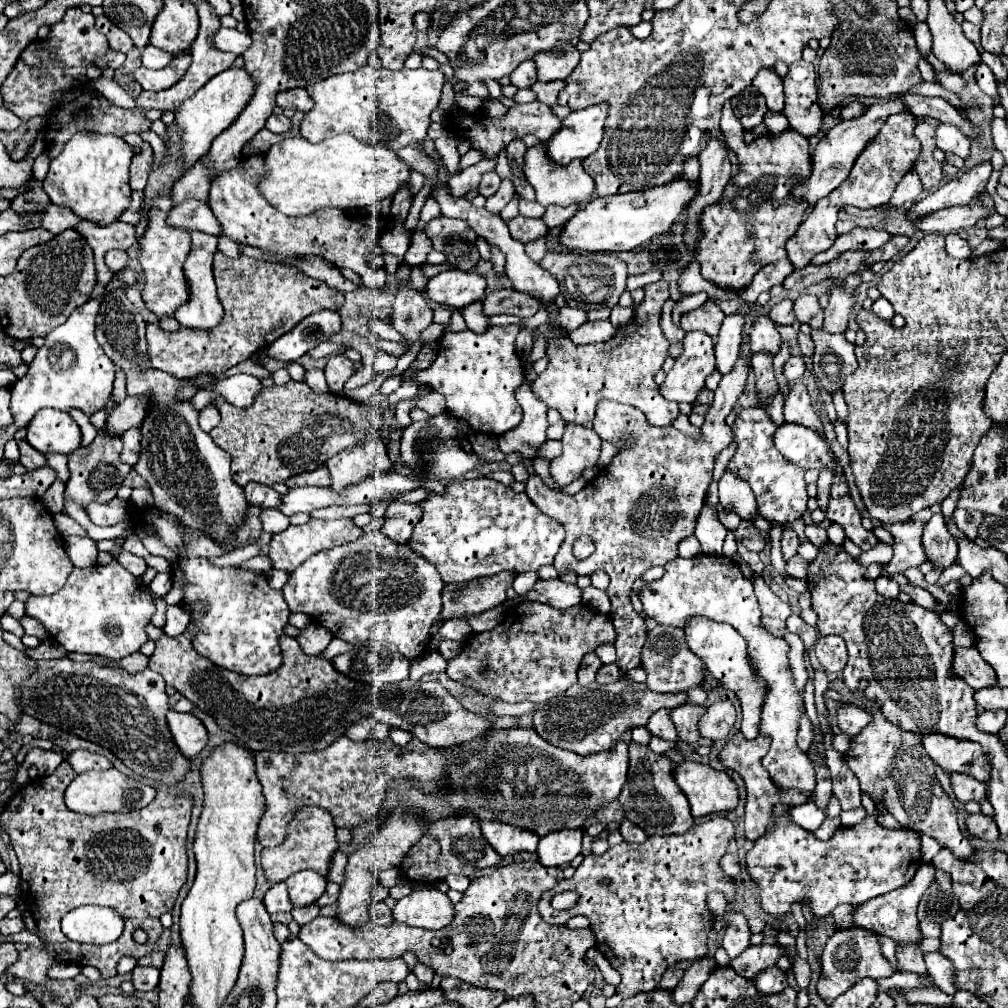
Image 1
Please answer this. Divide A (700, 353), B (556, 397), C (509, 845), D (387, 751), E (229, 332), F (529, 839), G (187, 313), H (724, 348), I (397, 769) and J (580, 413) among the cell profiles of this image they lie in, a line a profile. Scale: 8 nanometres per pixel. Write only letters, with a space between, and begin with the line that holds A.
A
B J
C F
D I
E
G
H

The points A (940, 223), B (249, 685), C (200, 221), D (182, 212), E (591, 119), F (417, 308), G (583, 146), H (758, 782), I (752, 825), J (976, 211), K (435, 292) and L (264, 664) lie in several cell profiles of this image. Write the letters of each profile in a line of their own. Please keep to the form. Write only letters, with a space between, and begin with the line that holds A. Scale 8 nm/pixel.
A J
B
C D
E G
F
H I
K
L

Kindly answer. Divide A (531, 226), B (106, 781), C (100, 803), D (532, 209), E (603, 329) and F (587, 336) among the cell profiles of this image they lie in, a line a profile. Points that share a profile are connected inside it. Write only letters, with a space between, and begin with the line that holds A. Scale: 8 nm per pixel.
A
B C
D
E F

